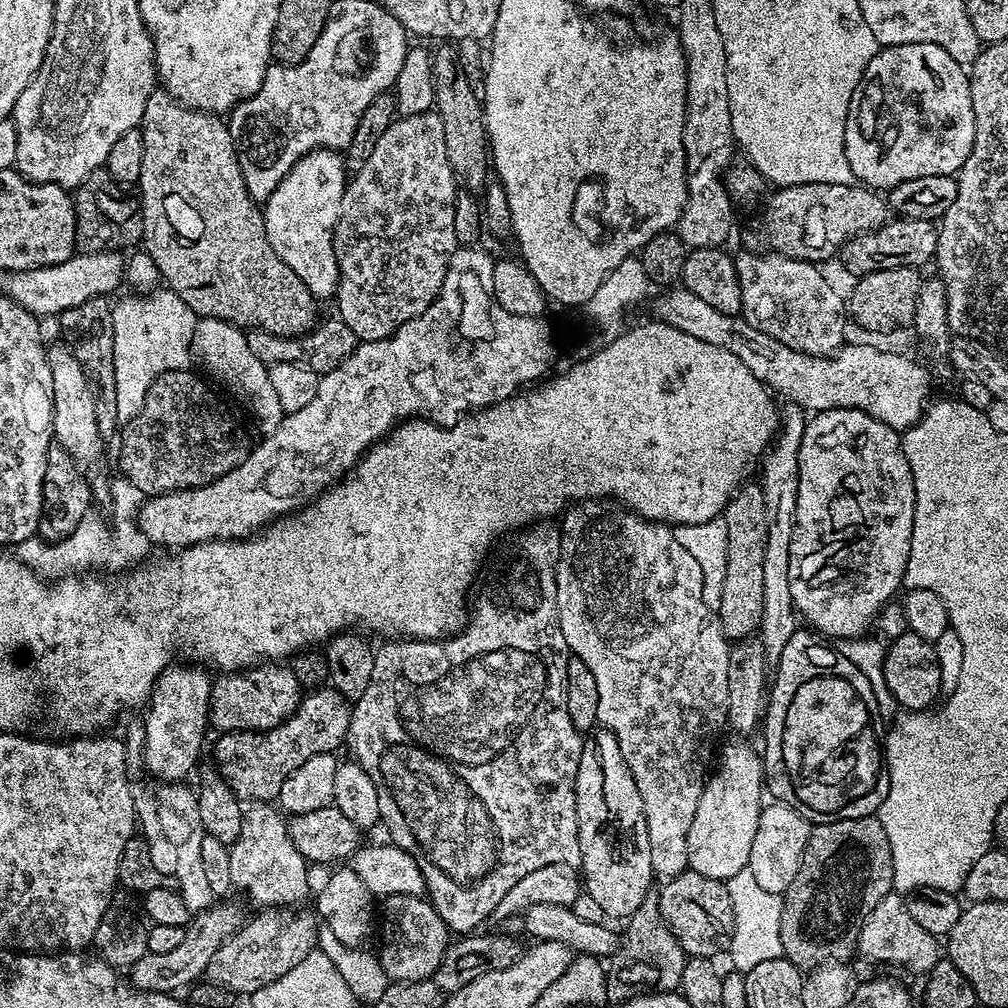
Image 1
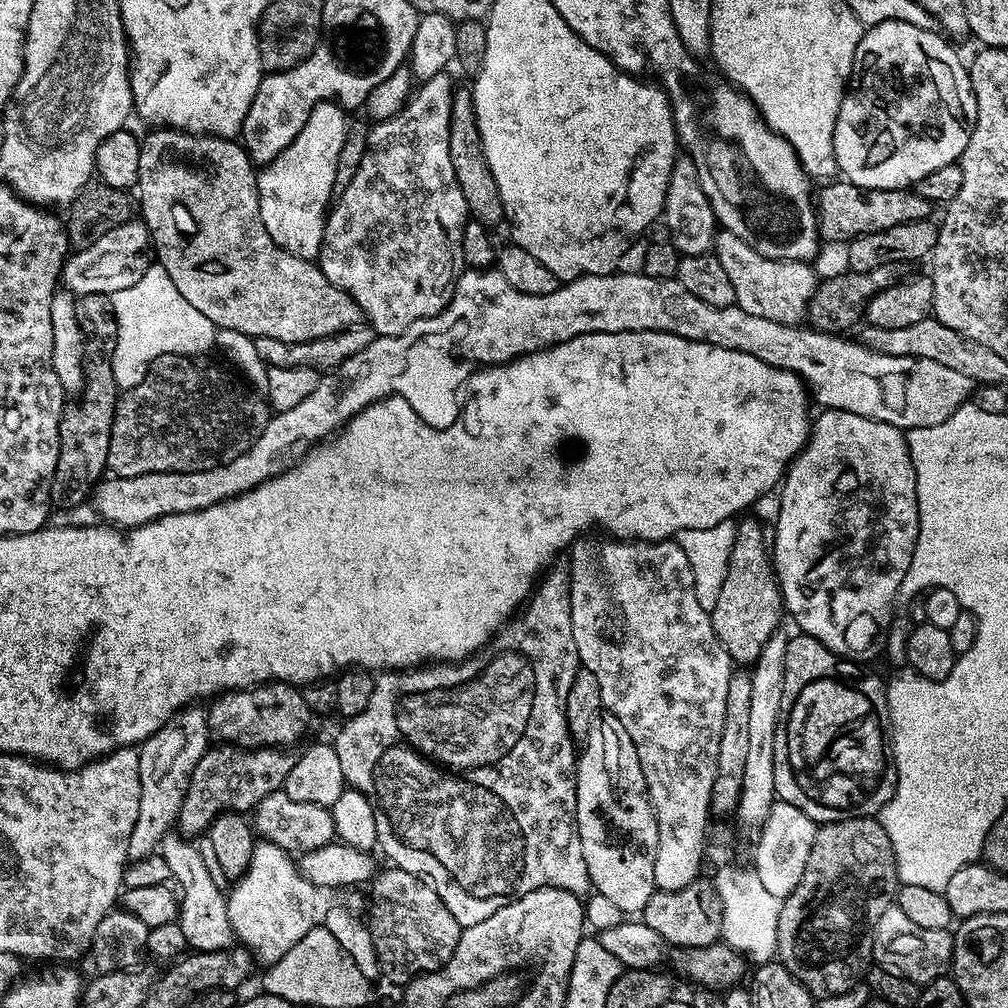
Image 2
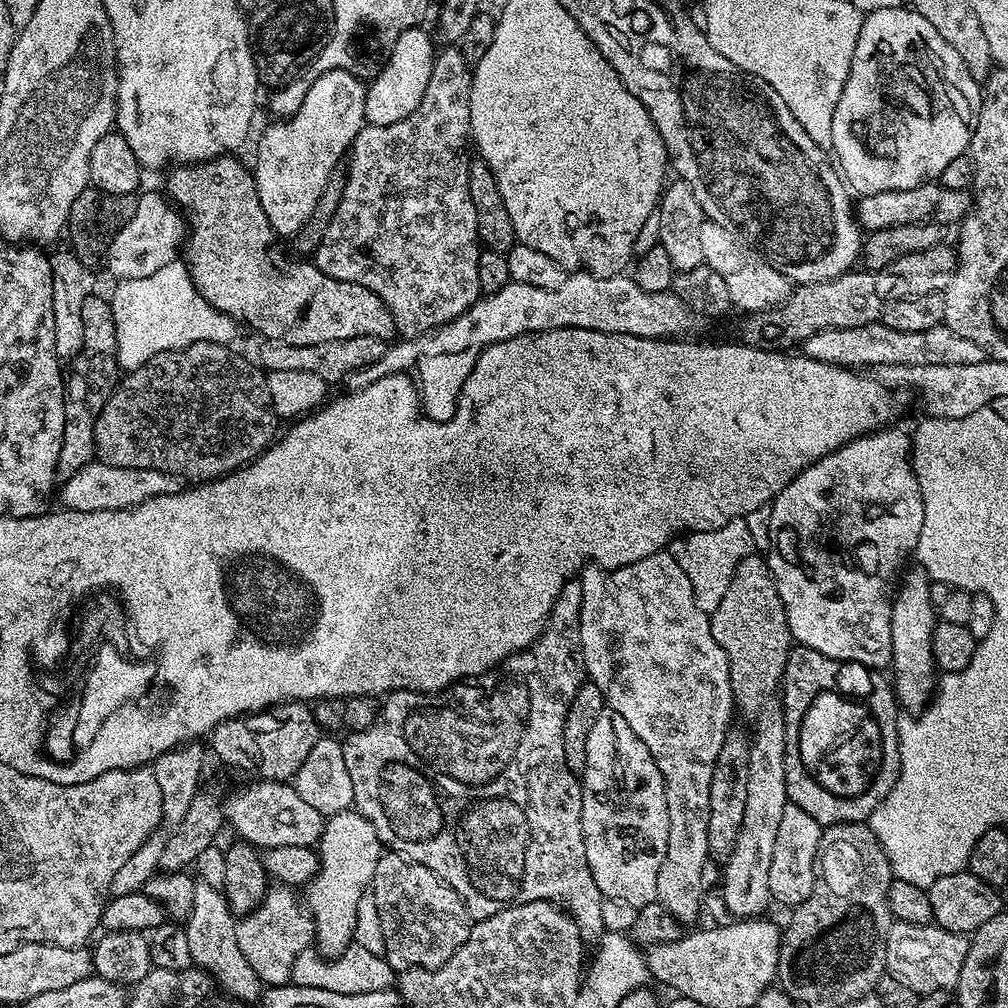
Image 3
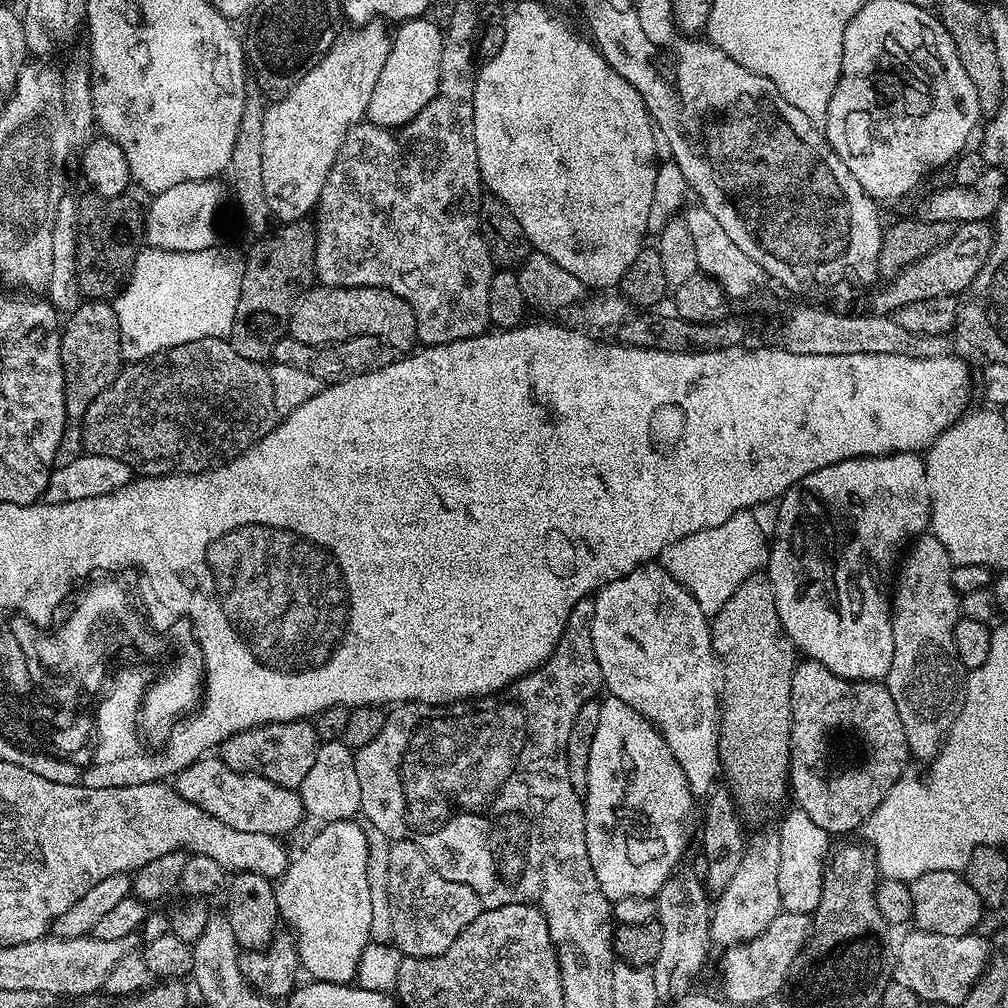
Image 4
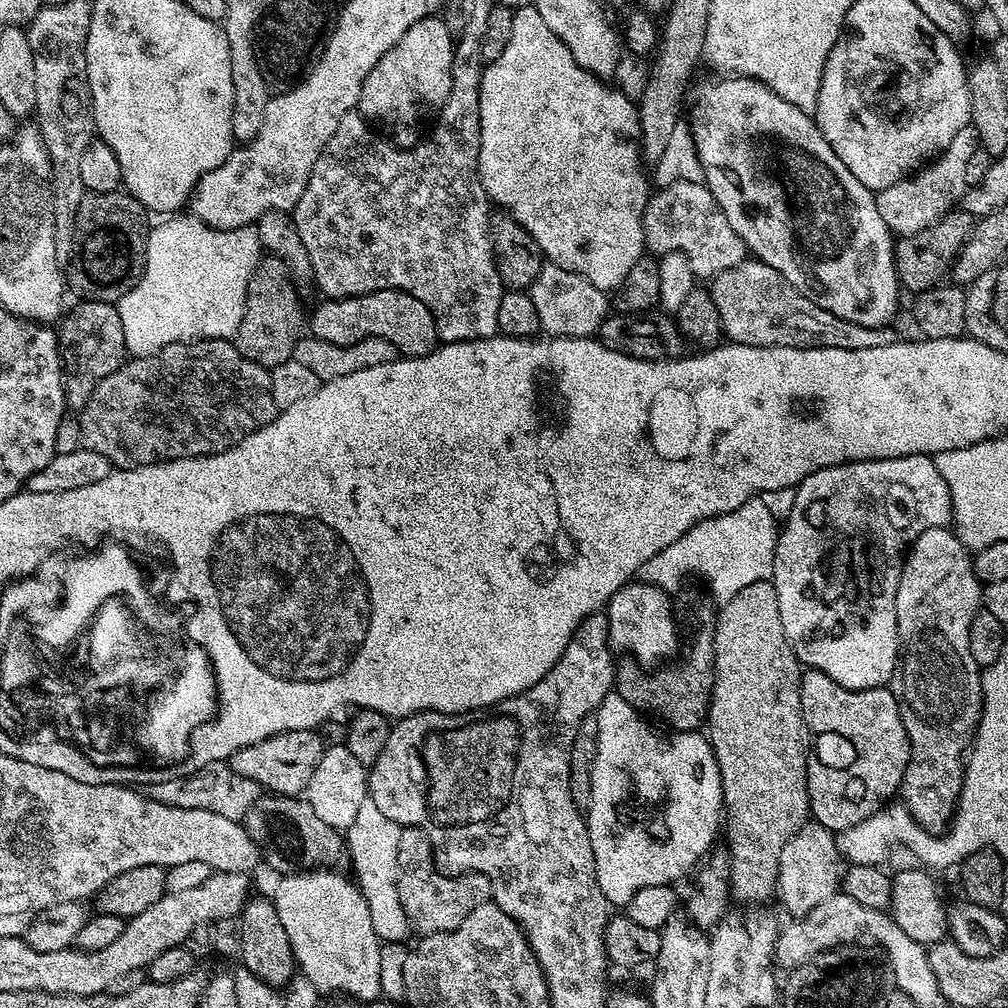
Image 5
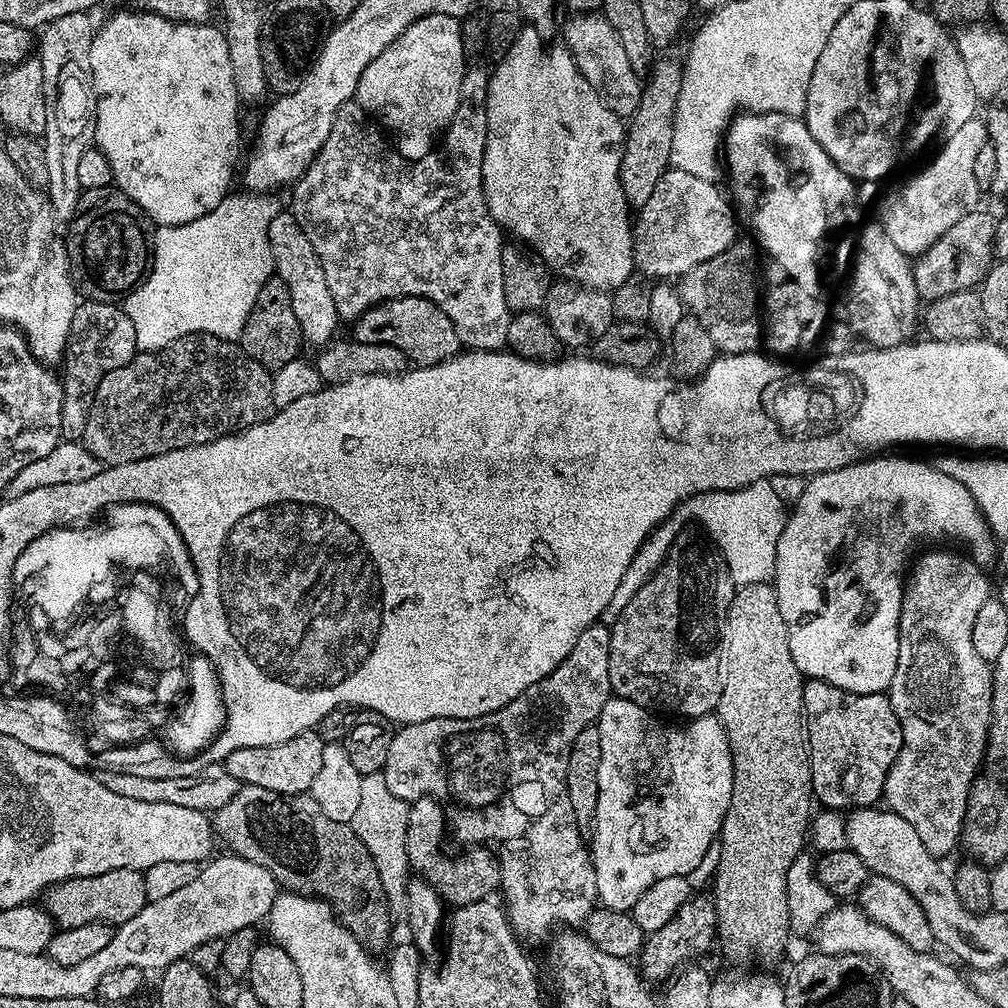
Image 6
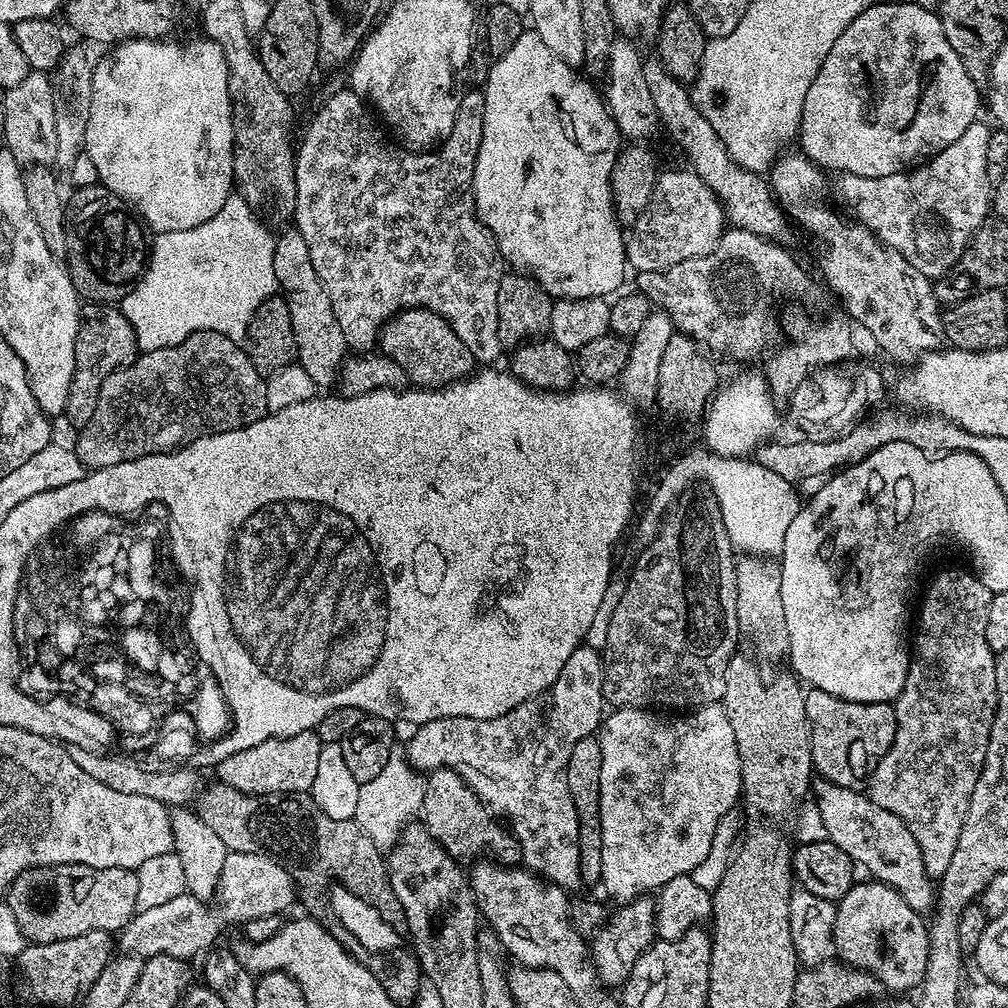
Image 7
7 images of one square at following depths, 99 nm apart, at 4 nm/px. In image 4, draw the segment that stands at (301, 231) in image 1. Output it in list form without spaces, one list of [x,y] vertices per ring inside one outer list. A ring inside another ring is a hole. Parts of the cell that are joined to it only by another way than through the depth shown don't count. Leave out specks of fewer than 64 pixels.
[[[380,22],[367,23],[357,27],[353,36],[341,35],[332,48],[321,58],[314,70],[294,86],[287,96],[281,100],[273,100],[264,109],[264,176],[269,189],[276,188],[278,212],[284,215],[285,221],[303,220],[315,209],[320,201],[322,186],[326,182],[326,174],[330,174],[330,166],[338,158],[338,150],[352,129],[353,124],[361,123],[368,115],[370,94],[374,94],[374,85],[382,74],[382,66],[386,66],[386,58],[390,54],[392,36]]]

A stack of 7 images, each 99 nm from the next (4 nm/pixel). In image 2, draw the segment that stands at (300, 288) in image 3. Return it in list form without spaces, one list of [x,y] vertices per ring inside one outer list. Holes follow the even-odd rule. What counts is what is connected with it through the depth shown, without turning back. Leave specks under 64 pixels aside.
[[[167,126],[157,127],[148,137],[146,135],[143,137],[138,158],[138,178],[140,179],[138,212],[148,228],[151,251],[154,253],[155,259],[166,270],[166,274],[170,274],[170,282],[174,282],[178,294],[182,294],[182,298],[186,298],[186,302],[190,302],[190,306],[194,306],[194,310],[202,310],[202,314],[206,314],[206,318],[210,318],[210,322],[214,322],[217,329],[238,330],[239,333],[244,333],[253,339],[266,337],[288,344],[301,344],[333,336],[344,332],[347,328],[357,327],[361,323],[362,313],[360,307],[354,302],[354,298],[350,298],[350,294],[338,290],[338,286],[331,284],[326,278],[326,274],[322,274],[319,263],[306,260],[303,255],[297,254],[287,247],[279,248],[272,241],[272,236],[268,233],[267,226],[264,225],[264,212],[260,209],[260,192],[256,189],[255,171],[257,172],[257,169],[254,167],[252,159],[249,158],[248,151],[244,149],[243,143],[232,138],[197,136],[194,132],[185,132]]]

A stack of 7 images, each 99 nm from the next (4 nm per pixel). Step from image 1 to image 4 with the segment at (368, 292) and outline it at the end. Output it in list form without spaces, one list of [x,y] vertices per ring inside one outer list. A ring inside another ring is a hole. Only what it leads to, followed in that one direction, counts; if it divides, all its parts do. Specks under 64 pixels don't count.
[[[460,2],[454,10],[453,18],[446,24],[444,41],[442,42],[442,62],[440,63],[440,81],[434,98],[408,124],[395,130],[380,128],[377,124],[361,122],[353,124],[346,134],[342,146],[338,150],[338,158],[334,166],[330,166],[330,174],[326,174],[326,182],[322,186],[320,201],[314,209],[316,225],[316,275],[321,285],[329,288],[385,288],[398,294],[414,310],[416,319],[416,337],[424,346],[433,344],[449,344],[465,340],[471,336],[482,336],[489,327],[487,303],[489,301],[491,278],[494,265],[484,236],[480,232],[480,197],[482,181],[478,166],[478,150],[474,142],[474,90],[476,89],[476,27],[480,17],[477,5]]]

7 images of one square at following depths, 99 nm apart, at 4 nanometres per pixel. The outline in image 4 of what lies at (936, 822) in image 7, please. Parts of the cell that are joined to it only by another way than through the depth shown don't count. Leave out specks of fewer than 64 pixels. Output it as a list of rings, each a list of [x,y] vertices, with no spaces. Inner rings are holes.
[[[921,534],[911,541],[894,580],[894,662],[890,662],[886,683],[906,730],[909,753],[924,762],[936,757],[964,705],[966,669],[954,646],[954,626],[962,615],[962,600],[952,585],[953,567],[946,546],[934,535]]]

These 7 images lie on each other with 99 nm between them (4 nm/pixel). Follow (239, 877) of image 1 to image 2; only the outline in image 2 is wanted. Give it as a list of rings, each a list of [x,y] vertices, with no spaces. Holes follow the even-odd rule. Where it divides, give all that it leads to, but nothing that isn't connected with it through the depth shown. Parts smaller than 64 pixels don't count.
[[[267,842],[257,843],[246,874],[231,887],[232,892],[230,888],[227,893],[228,913],[235,939],[259,963],[261,960],[261,965],[278,962],[321,923],[321,889],[314,887],[300,873],[297,861],[278,846]]]

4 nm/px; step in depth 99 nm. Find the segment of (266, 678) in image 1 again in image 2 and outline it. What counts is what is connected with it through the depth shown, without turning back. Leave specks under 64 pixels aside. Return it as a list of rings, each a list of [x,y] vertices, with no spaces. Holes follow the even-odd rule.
[[[269,682],[254,688],[237,688],[235,692],[221,692],[207,705],[208,735],[220,744],[234,744],[237,748],[282,748],[291,749],[308,732],[308,723],[314,720],[306,706],[303,691],[294,684]]]

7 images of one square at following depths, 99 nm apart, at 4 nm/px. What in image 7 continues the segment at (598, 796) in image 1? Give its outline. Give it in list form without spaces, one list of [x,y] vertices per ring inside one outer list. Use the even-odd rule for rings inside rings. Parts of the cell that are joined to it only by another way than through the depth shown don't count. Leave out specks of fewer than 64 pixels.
[[[723,703],[707,704],[701,708],[695,709],[691,714],[661,714],[656,710],[646,708],[618,708],[609,711],[605,715],[599,729],[598,739],[602,746],[602,778],[600,779],[600,825],[602,826],[602,874],[600,875],[600,884],[604,892],[610,899],[616,900],[617,905],[629,903],[645,894],[651,893],[653,890],[659,890],[664,887],[666,882],[670,882],[679,876],[691,874],[694,866],[698,866],[698,862],[702,862],[702,858],[706,858],[706,854],[710,854],[710,846],[714,842],[714,830],[718,830],[718,822],[722,822],[722,818],[726,813],[733,811],[737,807],[738,801],[742,796],[740,787],[740,755],[738,754],[738,746],[734,742],[734,729],[730,726],[730,718],[726,716],[726,710]]]

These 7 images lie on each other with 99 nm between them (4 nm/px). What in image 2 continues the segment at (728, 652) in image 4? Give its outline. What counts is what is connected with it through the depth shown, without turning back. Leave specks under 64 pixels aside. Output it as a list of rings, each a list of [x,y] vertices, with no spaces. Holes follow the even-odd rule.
[[[743,520],[736,524],[726,579],[722,581],[722,591],[718,593],[718,602],[714,602],[710,615],[714,634],[722,642],[728,657],[737,665],[751,666],[756,663],[758,654],[762,654],[762,646],[766,646],[768,639],[781,627],[780,615],[783,617],[786,609],[776,569],[772,566],[770,544],[766,536],[764,540],[764,528],[756,520]]]

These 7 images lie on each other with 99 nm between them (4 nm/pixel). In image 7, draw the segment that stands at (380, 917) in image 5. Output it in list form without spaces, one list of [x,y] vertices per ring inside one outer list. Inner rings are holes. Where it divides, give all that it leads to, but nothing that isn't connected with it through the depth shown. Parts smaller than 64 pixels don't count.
[[[398,746],[393,748],[381,774],[360,785],[353,820],[367,834],[375,849],[390,850],[400,839],[401,832],[421,811],[425,786],[426,778],[413,768],[406,759],[405,751]]]

